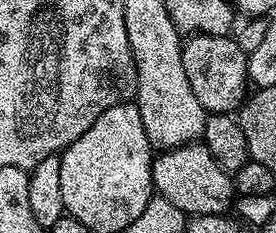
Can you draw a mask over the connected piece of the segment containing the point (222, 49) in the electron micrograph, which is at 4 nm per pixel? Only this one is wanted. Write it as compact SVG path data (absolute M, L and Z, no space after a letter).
M190 34L181 44L183 70L187 72L187 82L191 84L199 105L206 113L224 115L240 108L247 98L249 81L249 60L247 52L240 47L236 38L229 35Z

